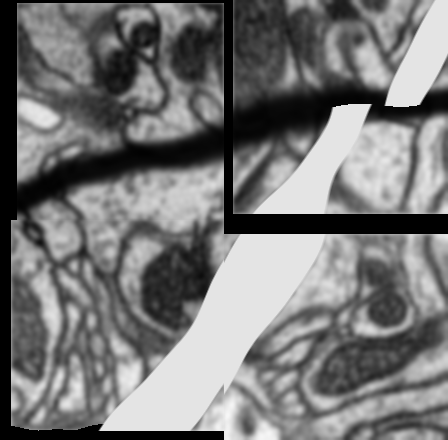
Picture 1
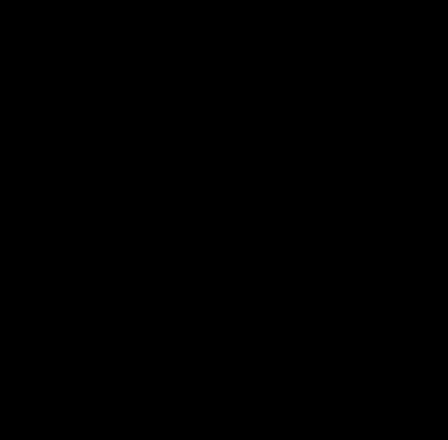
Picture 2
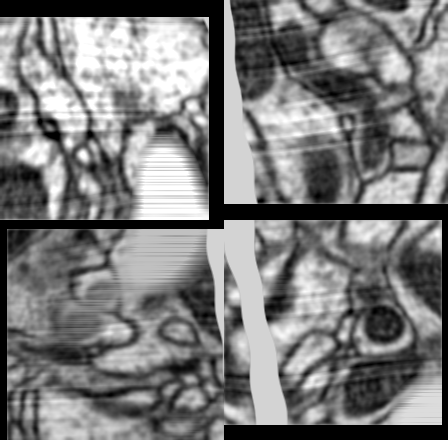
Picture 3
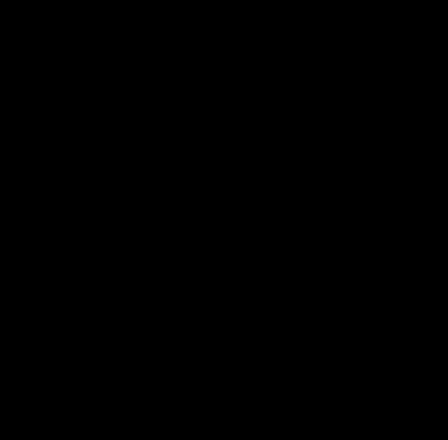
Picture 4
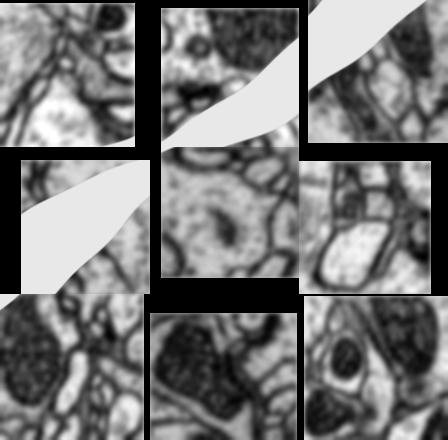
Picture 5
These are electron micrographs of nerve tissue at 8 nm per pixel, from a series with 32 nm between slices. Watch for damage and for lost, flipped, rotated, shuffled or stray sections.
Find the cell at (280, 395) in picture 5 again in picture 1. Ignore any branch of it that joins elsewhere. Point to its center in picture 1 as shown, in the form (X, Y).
(294, 356)

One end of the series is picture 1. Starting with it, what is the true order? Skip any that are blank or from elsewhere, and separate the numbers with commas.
1, 3, 5

